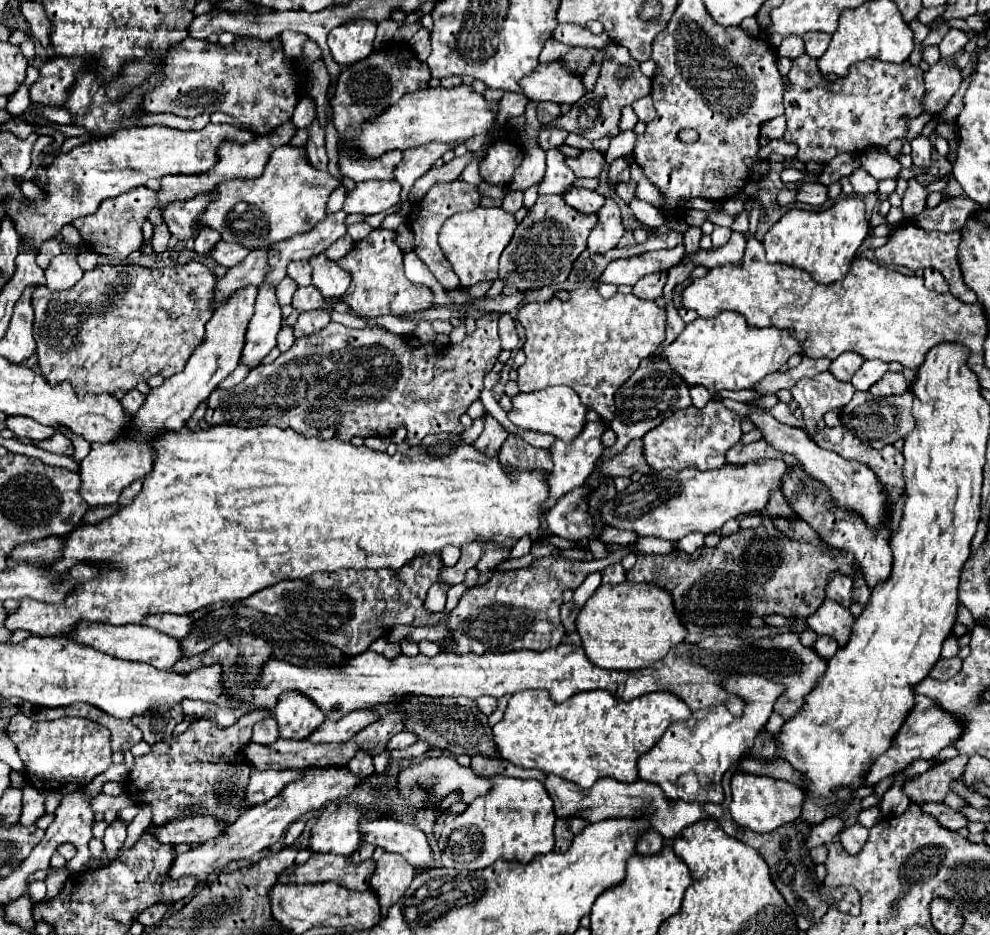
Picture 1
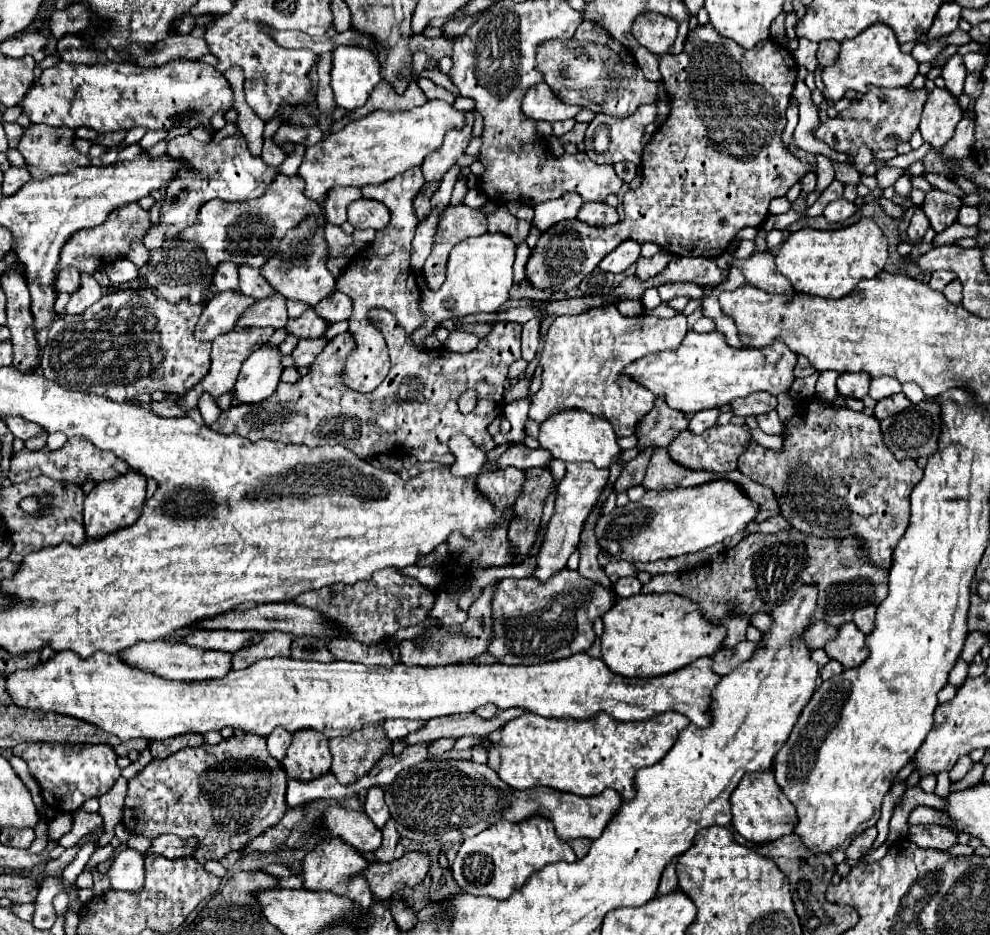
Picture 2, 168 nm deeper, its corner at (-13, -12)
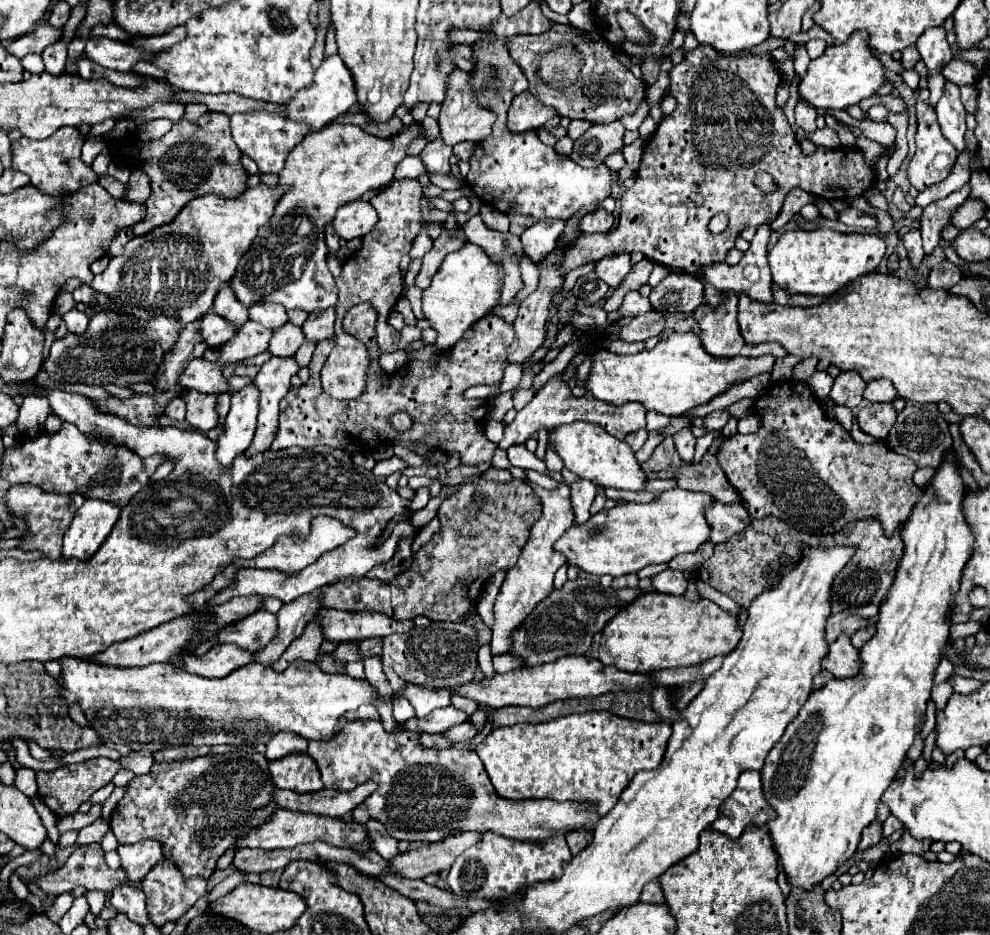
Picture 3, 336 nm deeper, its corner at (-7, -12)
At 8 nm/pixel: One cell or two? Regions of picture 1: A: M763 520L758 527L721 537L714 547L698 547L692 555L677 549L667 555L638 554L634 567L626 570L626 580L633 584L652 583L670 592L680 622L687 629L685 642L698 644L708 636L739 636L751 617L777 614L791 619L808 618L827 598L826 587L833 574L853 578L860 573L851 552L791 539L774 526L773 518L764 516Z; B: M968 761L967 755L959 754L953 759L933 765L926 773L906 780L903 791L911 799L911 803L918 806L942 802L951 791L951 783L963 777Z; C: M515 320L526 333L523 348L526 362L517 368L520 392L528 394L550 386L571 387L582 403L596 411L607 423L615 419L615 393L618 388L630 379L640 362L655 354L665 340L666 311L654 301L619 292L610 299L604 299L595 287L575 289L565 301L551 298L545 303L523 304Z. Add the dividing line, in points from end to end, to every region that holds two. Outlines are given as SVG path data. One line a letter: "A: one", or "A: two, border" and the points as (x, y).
A: one
B: one
C: one

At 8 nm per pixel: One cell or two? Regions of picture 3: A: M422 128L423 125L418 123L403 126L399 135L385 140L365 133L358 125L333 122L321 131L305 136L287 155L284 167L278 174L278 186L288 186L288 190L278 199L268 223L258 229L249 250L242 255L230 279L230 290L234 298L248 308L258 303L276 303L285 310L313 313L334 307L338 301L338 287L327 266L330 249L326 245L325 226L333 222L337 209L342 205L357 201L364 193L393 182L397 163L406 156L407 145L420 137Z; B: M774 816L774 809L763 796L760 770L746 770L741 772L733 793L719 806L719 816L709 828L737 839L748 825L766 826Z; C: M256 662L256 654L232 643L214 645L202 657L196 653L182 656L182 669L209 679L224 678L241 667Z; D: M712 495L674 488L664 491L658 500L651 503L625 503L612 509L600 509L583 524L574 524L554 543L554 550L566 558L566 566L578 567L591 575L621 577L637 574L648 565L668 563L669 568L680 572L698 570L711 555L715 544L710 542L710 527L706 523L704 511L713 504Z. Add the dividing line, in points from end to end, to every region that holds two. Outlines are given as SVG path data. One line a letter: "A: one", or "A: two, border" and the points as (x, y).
A: one
B: one
C: one
D: two, border (708, 540), (695, 550), (677, 554), (667, 562)

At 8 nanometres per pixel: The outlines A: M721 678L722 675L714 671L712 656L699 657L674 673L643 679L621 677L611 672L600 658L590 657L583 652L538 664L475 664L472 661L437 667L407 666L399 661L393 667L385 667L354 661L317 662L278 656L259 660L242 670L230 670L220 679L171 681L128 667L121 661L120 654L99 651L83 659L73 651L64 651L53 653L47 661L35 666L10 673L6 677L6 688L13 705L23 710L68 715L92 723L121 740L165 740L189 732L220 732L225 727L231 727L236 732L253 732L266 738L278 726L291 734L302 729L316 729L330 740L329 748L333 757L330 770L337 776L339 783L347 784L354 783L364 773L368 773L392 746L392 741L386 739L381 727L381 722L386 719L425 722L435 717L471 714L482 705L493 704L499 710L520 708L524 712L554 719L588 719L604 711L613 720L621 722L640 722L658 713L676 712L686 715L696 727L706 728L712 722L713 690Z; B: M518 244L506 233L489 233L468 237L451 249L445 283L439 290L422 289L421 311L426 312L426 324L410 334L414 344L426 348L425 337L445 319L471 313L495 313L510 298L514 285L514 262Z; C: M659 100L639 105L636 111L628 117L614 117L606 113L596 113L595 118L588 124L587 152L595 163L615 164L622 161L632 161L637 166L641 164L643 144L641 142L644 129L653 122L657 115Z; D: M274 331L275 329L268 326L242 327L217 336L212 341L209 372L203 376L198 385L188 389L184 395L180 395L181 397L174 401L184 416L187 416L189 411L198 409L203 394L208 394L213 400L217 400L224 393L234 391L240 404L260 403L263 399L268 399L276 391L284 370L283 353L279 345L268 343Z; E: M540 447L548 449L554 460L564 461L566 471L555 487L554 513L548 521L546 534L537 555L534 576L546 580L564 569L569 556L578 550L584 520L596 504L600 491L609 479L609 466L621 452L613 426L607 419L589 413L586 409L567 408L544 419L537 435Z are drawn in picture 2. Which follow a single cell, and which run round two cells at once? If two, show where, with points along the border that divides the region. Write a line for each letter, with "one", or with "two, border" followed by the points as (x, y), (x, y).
A: two, border (380, 722), (367, 723), (349, 734), (335, 736), (330, 740)
B: one
C: one
D: two, border (267, 343), (261, 343), (243, 360), (235, 379), (234, 390)
E: two, border (565, 463), (567, 461), (589, 461), (598, 467), (608, 468)

